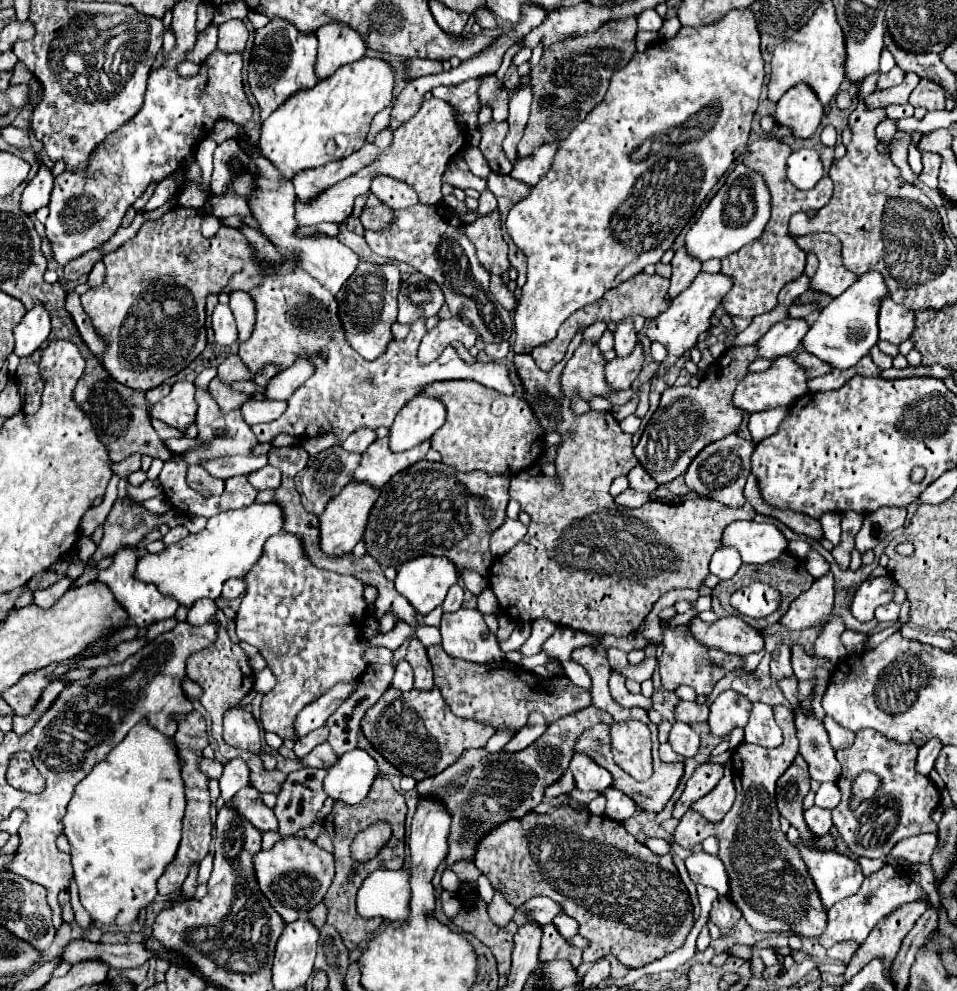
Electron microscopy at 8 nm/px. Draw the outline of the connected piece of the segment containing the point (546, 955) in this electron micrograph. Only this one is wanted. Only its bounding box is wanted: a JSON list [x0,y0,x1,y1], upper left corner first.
[540,924,582,968]

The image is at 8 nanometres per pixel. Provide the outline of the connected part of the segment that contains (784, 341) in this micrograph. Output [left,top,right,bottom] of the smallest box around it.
[758,318,808,360]

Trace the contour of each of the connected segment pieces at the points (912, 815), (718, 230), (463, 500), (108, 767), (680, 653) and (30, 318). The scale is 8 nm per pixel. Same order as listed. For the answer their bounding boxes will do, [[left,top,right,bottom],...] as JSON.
[[832,730,940,858],[684,164,770,262],[364,462,508,576],[62,724,186,924],[658,620,744,696],[14,304,50,358]]

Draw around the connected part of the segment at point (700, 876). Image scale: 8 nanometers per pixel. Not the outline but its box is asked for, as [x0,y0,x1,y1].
[686,852,730,898]

